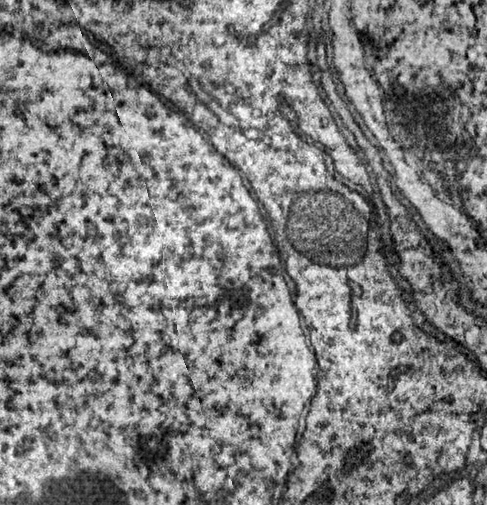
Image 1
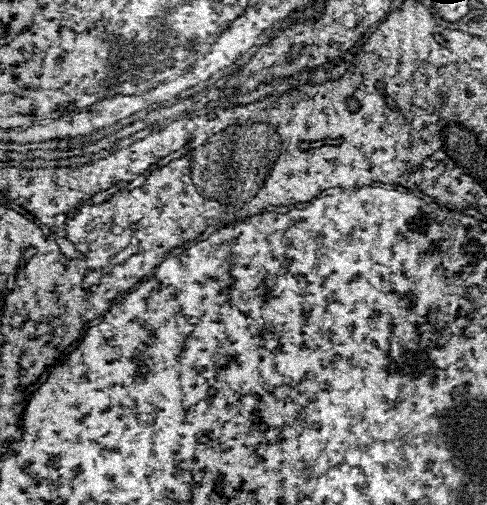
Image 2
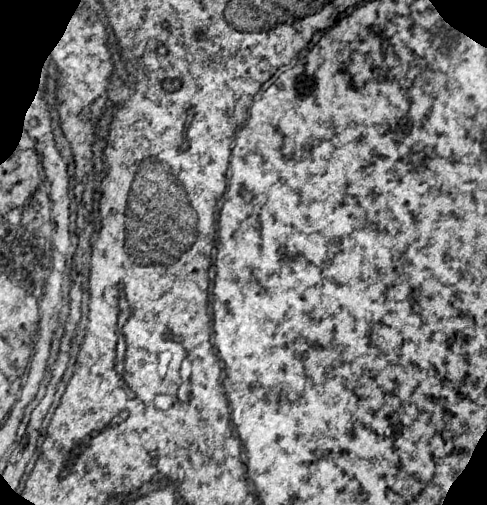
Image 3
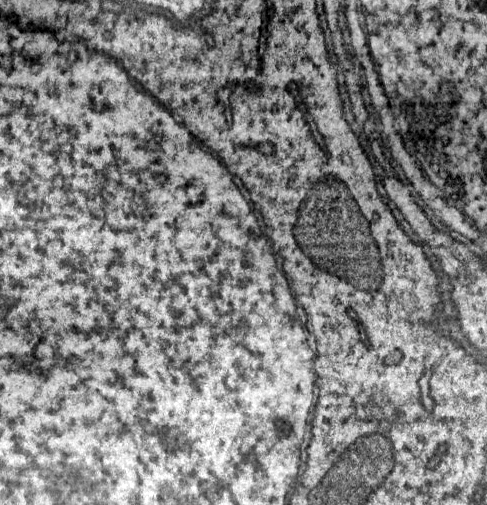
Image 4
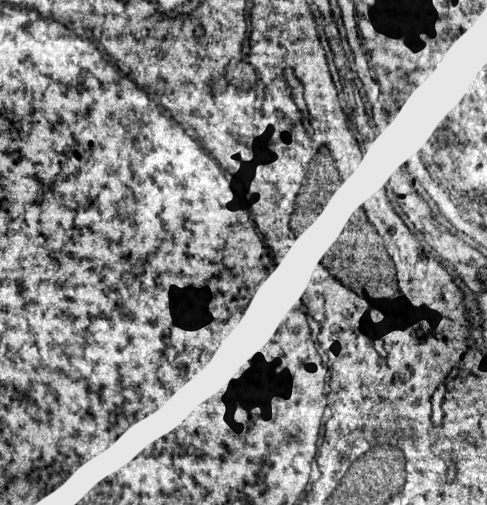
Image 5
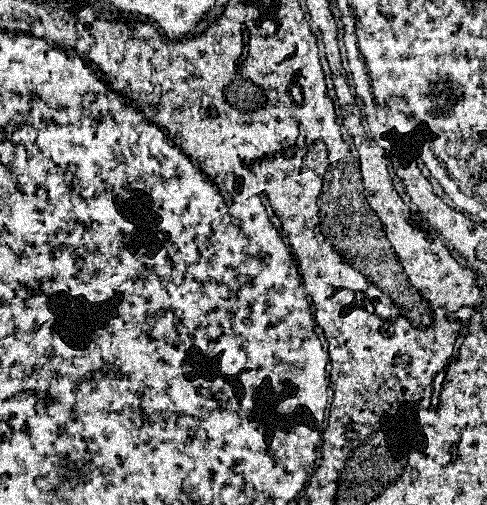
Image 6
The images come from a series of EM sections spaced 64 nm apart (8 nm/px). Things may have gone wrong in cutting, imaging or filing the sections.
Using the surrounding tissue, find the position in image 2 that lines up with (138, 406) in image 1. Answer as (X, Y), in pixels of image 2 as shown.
(378, 371)

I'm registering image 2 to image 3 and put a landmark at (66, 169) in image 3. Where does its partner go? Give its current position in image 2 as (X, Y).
(230, 57)

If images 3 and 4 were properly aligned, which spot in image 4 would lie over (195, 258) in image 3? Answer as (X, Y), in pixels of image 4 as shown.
(281, 222)

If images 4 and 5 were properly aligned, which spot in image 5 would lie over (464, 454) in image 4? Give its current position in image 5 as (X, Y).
(477, 467)

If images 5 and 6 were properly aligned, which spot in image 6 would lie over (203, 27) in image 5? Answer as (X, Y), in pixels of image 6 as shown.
(202, 47)

